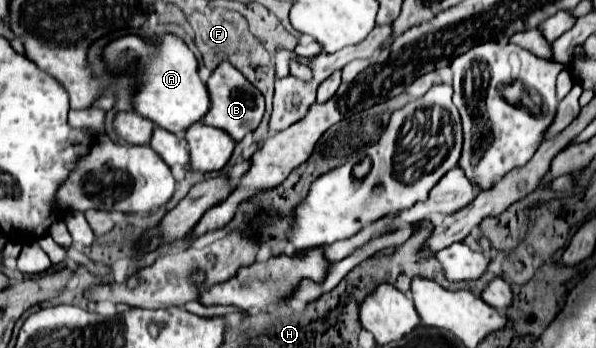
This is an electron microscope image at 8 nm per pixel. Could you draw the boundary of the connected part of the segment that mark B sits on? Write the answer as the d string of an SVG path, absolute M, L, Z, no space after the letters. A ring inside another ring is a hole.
M222 61L208 77L206 87L210 91L210 111L202 123L226 131L234 141L240 141L246 131L254 131L264 115L264 95L238 71L232 63Z

